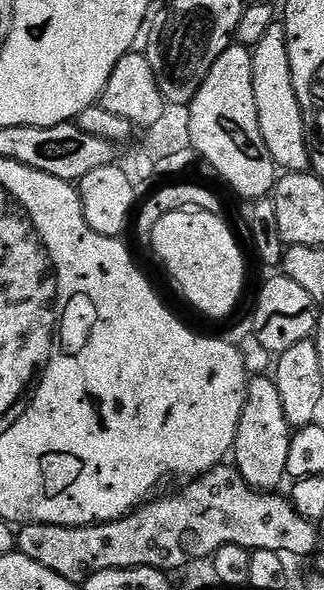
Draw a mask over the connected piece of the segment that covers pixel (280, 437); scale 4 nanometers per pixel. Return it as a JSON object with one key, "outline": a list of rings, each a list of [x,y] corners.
{"outline":[[[255,375],[246,386],[246,405],[236,430],[232,449],[232,464],[252,487],[263,492],[274,492],[287,479],[288,446],[292,429],[284,418],[284,406],[280,403],[280,390],[276,390],[269,375]]]}

